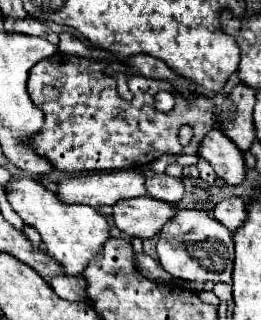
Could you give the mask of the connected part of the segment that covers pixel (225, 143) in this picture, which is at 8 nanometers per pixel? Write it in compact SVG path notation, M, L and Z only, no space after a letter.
M213 127L203 137L199 155L207 159L213 165L215 173L229 185L239 185L243 181L245 177L243 153L239 151L239 147L235 147L235 143L231 143L231 139L223 135L223 131L217 131L217 127Z

